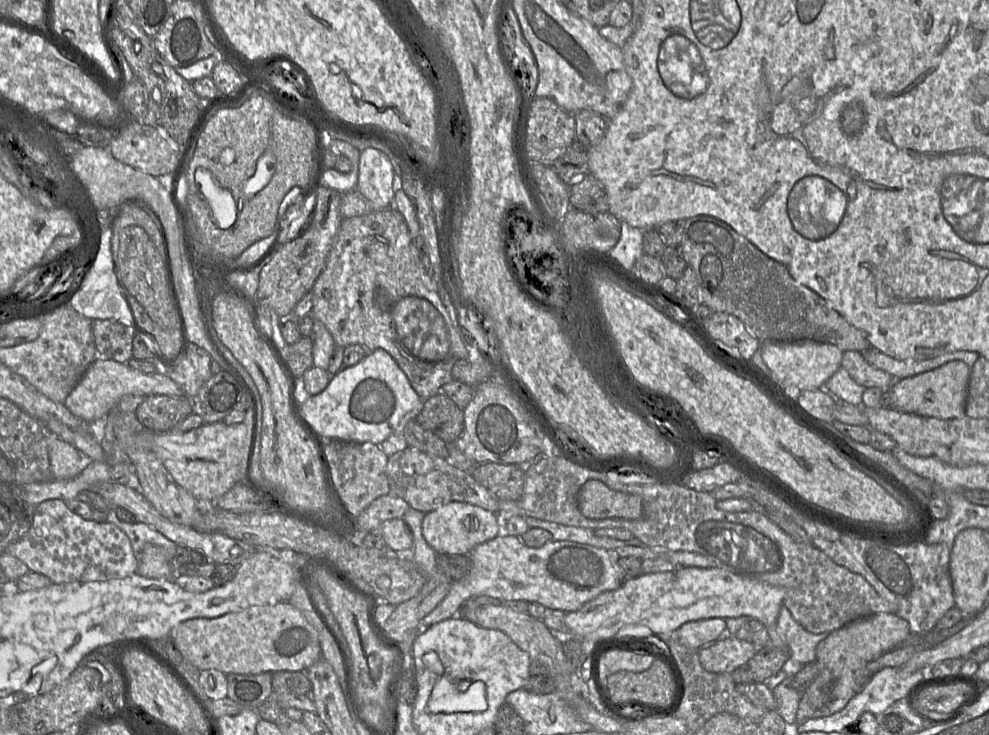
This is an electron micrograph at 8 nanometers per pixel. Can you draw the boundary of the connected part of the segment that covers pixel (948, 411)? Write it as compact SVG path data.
M960 360L948 362L941 367L895 380L888 389L891 392L891 407L900 412L943 420L959 418L965 415L967 390L971 368Z

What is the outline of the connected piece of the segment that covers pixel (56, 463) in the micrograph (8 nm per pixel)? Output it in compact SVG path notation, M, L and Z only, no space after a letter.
M48 431L48 454L51 477L54 480L68 480L77 477L92 460L80 453L73 445Z

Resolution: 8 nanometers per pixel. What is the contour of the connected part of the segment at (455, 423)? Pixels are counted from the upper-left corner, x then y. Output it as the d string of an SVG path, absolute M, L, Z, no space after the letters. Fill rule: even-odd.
M439 392L423 401L416 420L447 444L453 444L463 431L463 416L463 410L447 395Z

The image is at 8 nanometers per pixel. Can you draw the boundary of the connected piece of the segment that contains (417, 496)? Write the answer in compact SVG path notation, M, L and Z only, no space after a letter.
M408 446L388 456L386 475L390 492L404 499L411 508L427 513L450 502L466 502L493 513L499 511L499 500L470 474L450 464L446 459L431 456Z

